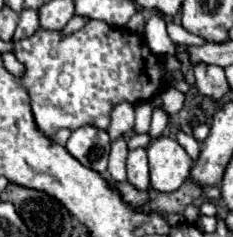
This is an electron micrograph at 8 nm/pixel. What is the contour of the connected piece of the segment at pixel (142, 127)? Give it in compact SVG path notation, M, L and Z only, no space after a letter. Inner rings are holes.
M140 101L134 105L136 109L136 133L146 133L150 129L150 115L152 115L152 103L150 101Z

